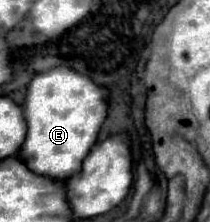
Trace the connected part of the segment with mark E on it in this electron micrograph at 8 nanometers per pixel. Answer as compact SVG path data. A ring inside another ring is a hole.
M59 65L47 73L35 75L23 103L27 139L19 151L19 157L37 175L69 179L71 175L79 173L83 159L95 145L99 129L107 117L107 109L109 91L67 65Z

